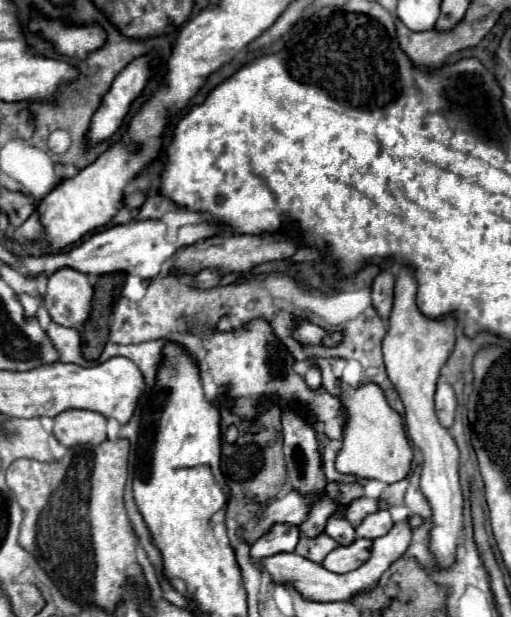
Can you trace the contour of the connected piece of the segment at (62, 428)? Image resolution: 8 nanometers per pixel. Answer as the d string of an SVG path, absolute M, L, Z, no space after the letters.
M68 409L54 417L54 437L66 445L100 445L106 441L108 419L96 411Z

